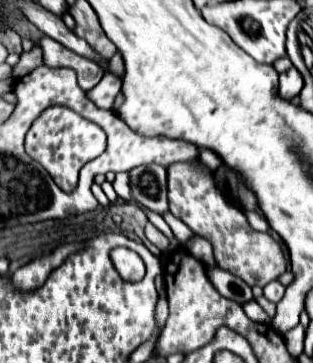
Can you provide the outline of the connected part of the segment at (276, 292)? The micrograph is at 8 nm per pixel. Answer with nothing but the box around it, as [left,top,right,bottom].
[264,281,284,303]

